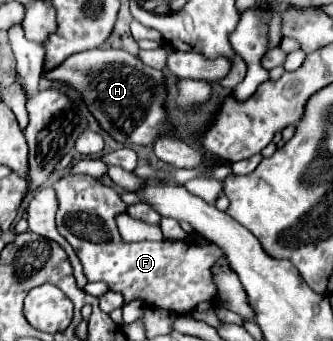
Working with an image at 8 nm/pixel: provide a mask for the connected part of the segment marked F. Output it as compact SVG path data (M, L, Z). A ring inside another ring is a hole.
M65 175L53 185L59 201L57 227L59 233L75 249L83 271L89 281L103 281L111 291L125 297L125 303L141 299L151 307L161 307L173 313L189 313L201 301L211 301L215 285L211 279L213 263L223 255L219 247L199 247L191 241L141 241L125 245L119 237L115 215L125 211L127 205L121 201L113 187L99 183L91 175Z

